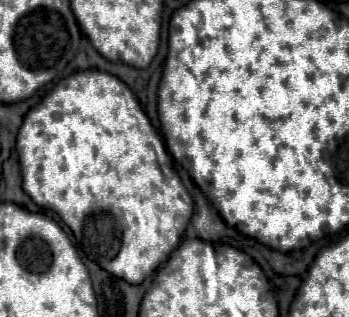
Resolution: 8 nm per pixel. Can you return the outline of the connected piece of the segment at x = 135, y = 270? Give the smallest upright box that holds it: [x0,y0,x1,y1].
[16,70,194,284]

